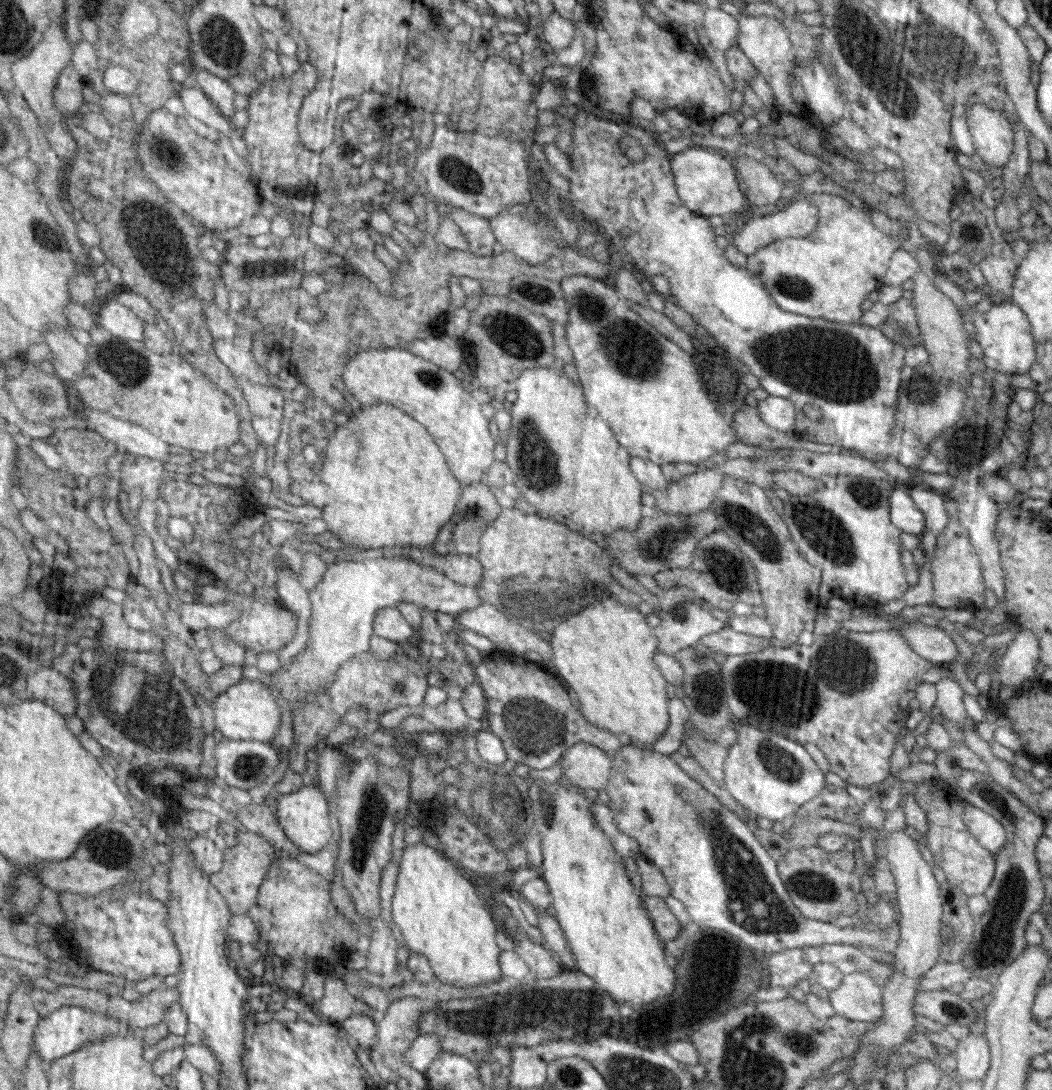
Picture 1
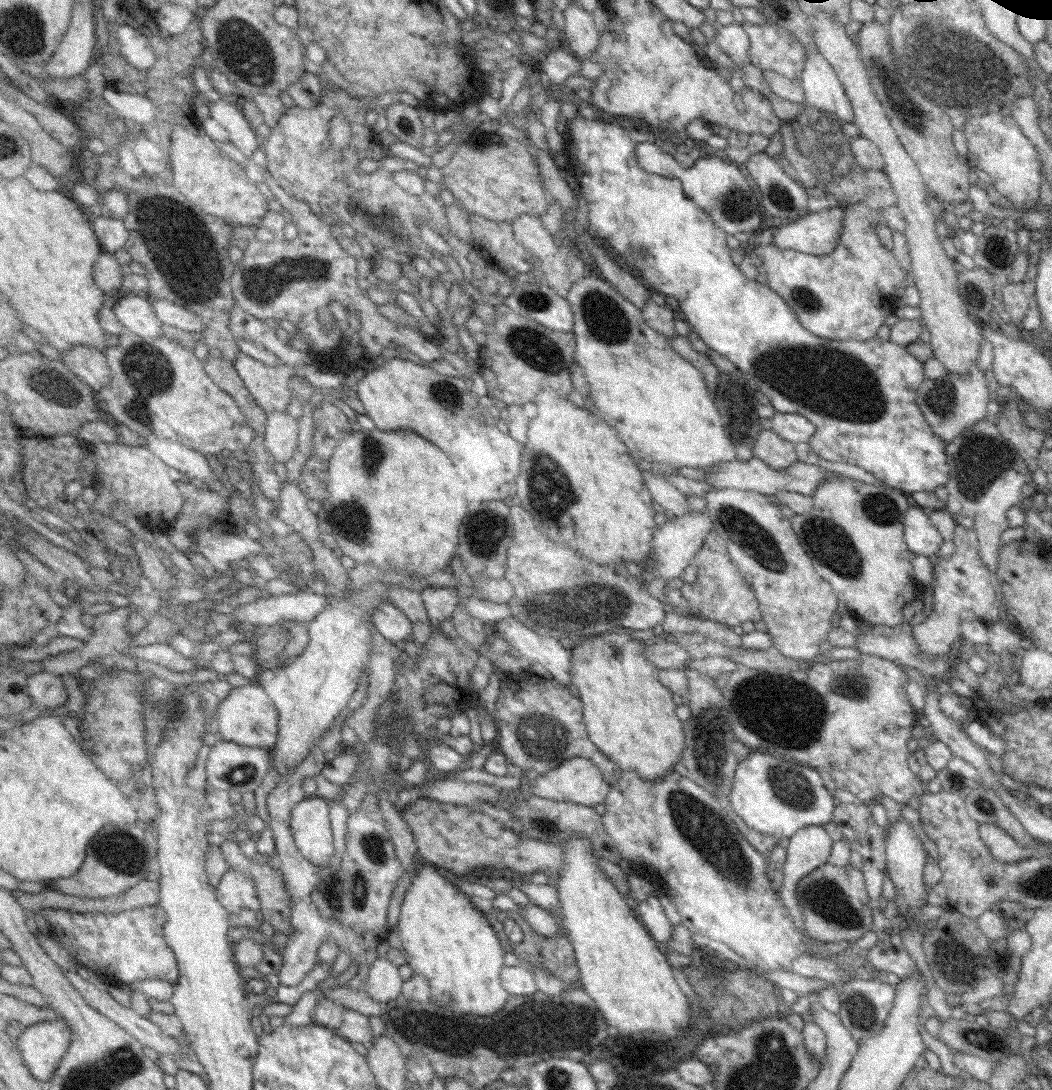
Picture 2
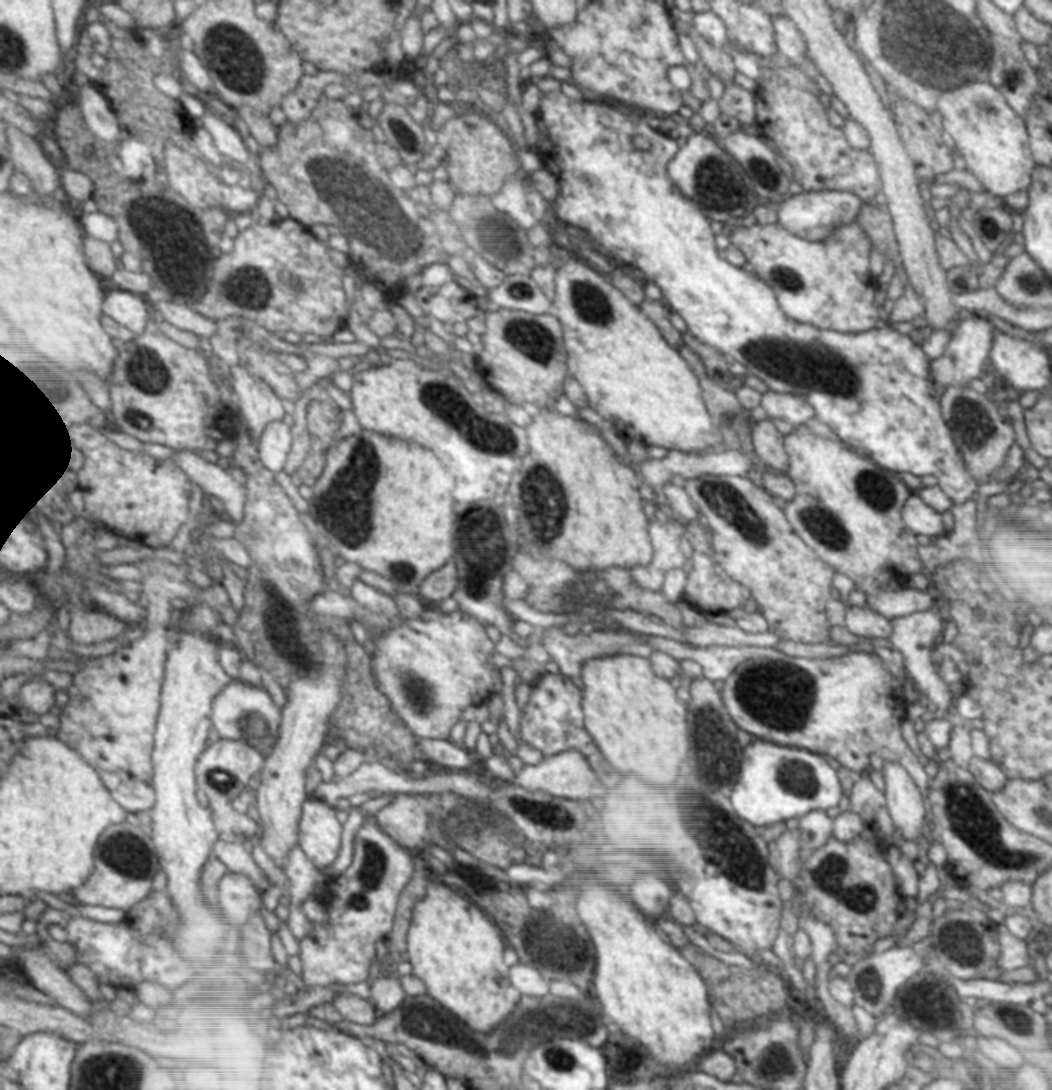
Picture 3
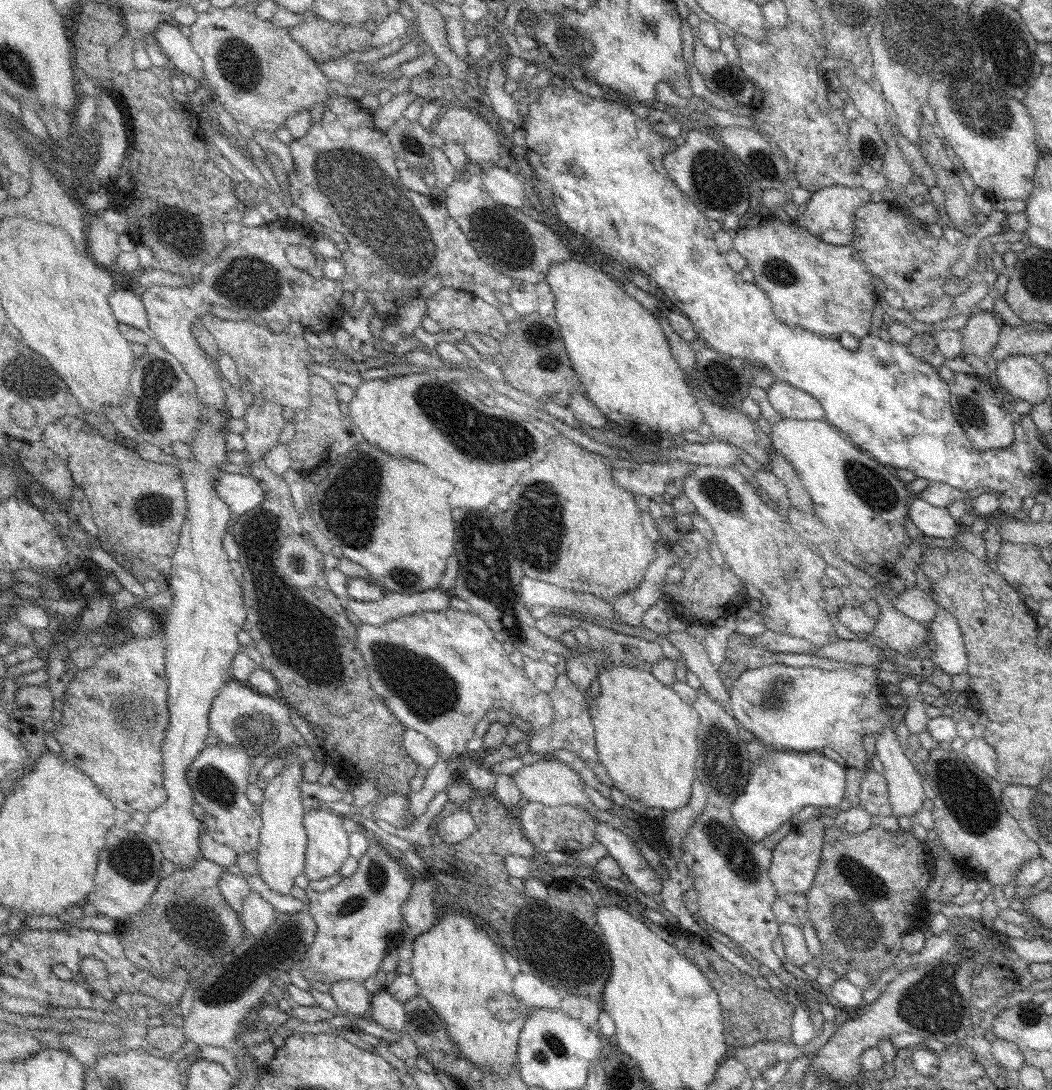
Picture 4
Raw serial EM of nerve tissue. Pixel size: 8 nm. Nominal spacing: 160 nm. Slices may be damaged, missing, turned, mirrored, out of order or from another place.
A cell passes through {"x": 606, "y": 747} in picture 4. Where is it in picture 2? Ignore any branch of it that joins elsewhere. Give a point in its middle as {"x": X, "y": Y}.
{"x": 632, "y": 717}

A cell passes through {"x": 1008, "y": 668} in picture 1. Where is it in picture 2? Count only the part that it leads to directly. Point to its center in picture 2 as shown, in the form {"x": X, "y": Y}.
{"x": 1037, "y": 669}

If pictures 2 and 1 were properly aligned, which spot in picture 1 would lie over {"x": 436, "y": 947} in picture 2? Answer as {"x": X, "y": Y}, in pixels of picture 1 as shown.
{"x": 438, "y": 939}

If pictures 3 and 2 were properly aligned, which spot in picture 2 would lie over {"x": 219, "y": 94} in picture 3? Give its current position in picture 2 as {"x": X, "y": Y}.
{"x": 237, "y": 97}

